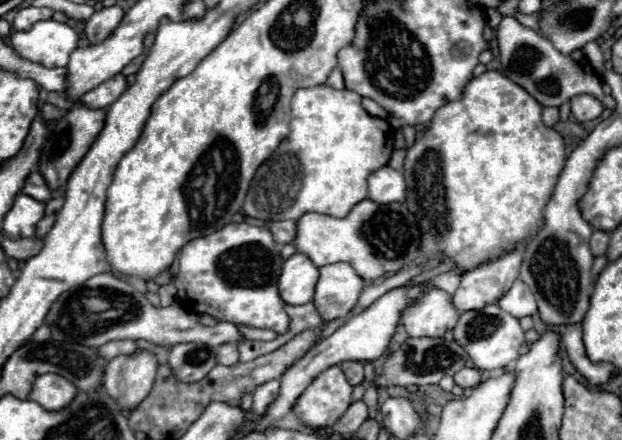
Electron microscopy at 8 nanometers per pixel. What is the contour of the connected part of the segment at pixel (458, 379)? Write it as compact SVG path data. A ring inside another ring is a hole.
M463 367L461 371L455 373L455 383L459 387L477 387L481 383L481 371L475 367Z

